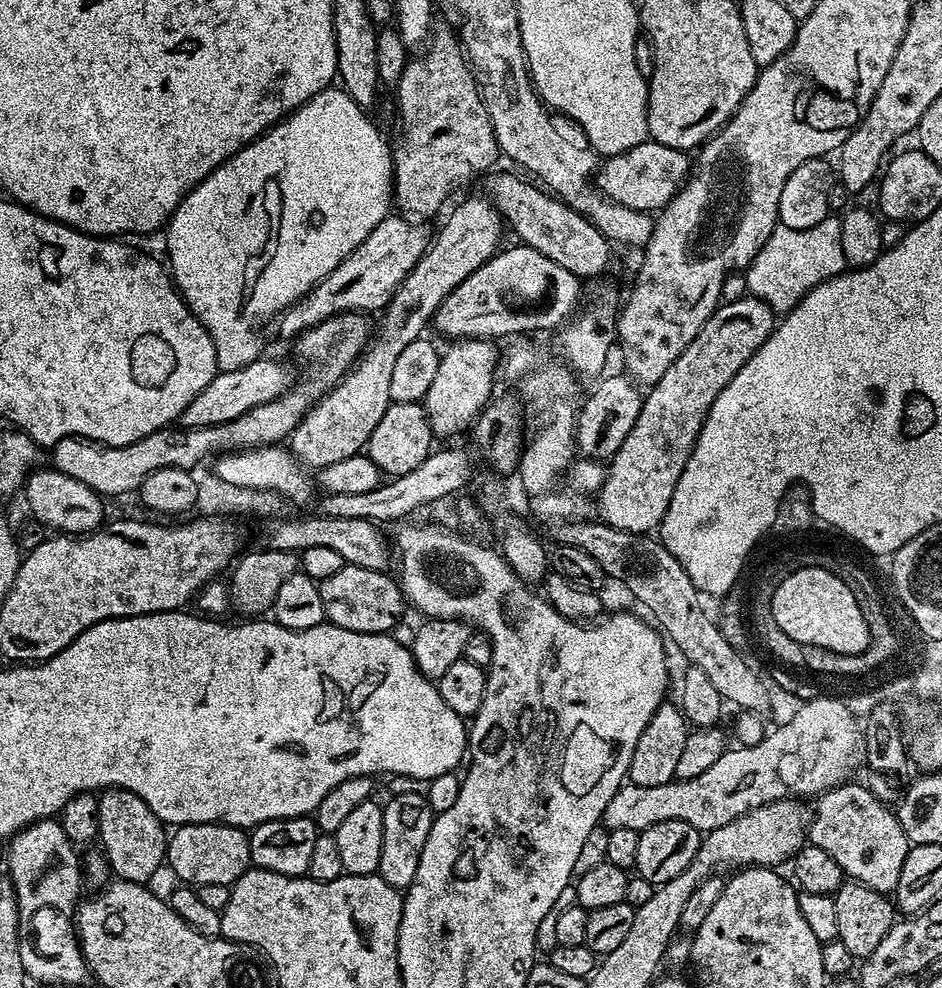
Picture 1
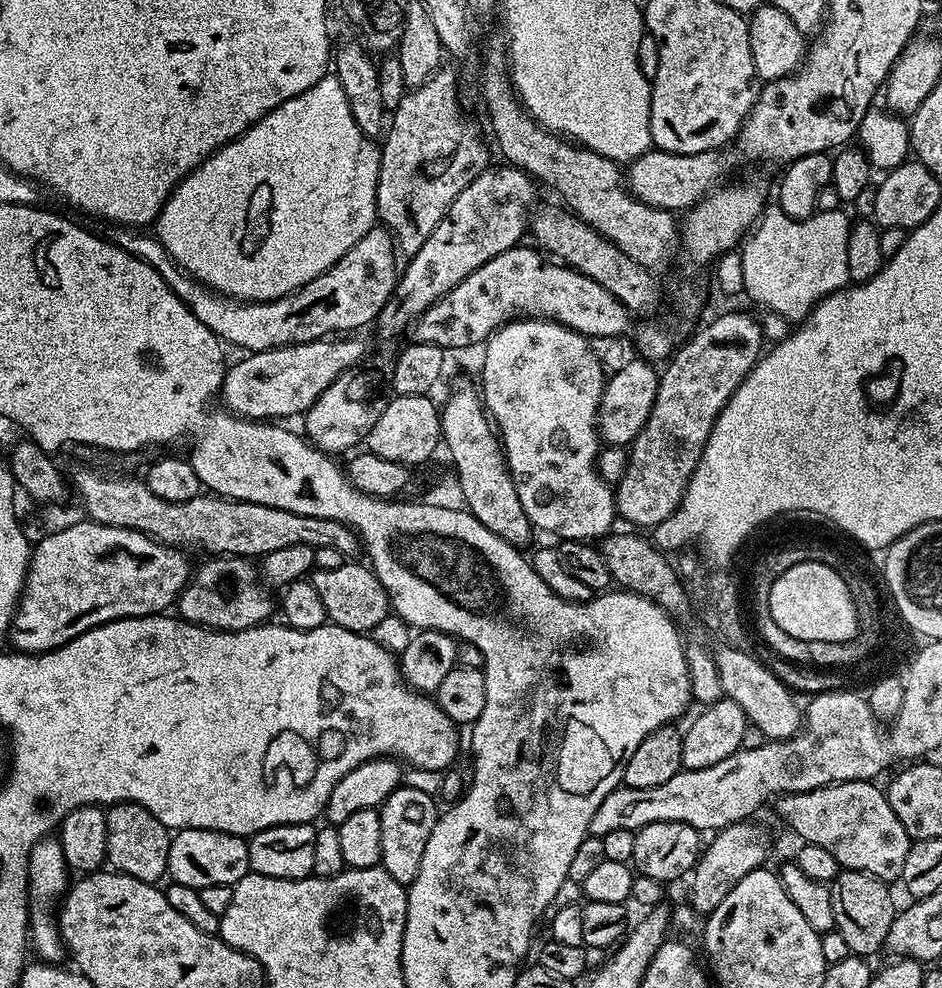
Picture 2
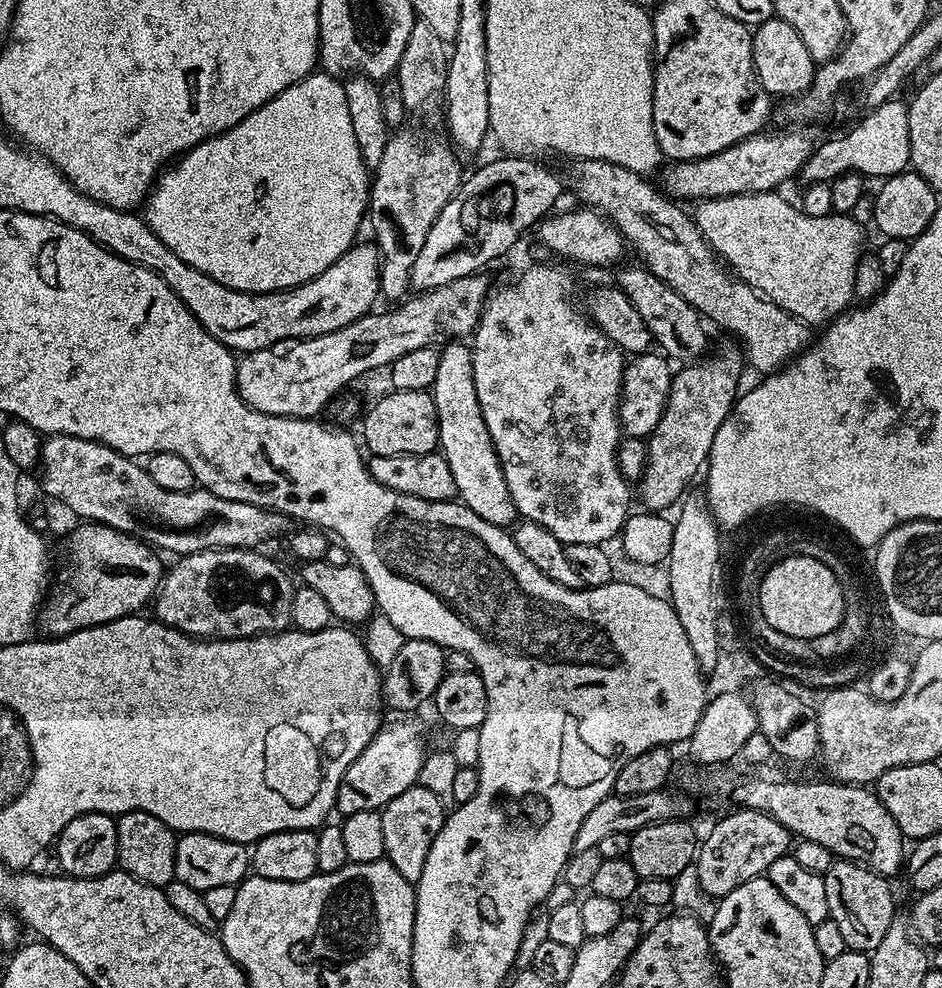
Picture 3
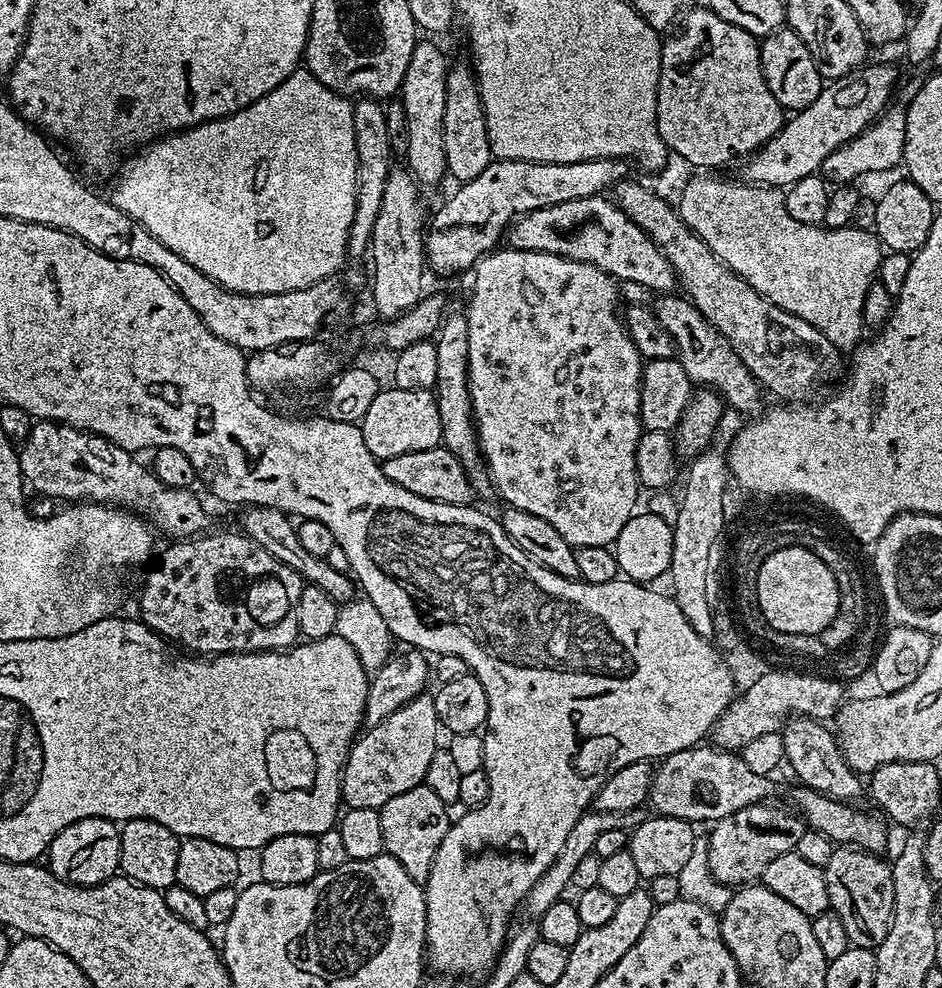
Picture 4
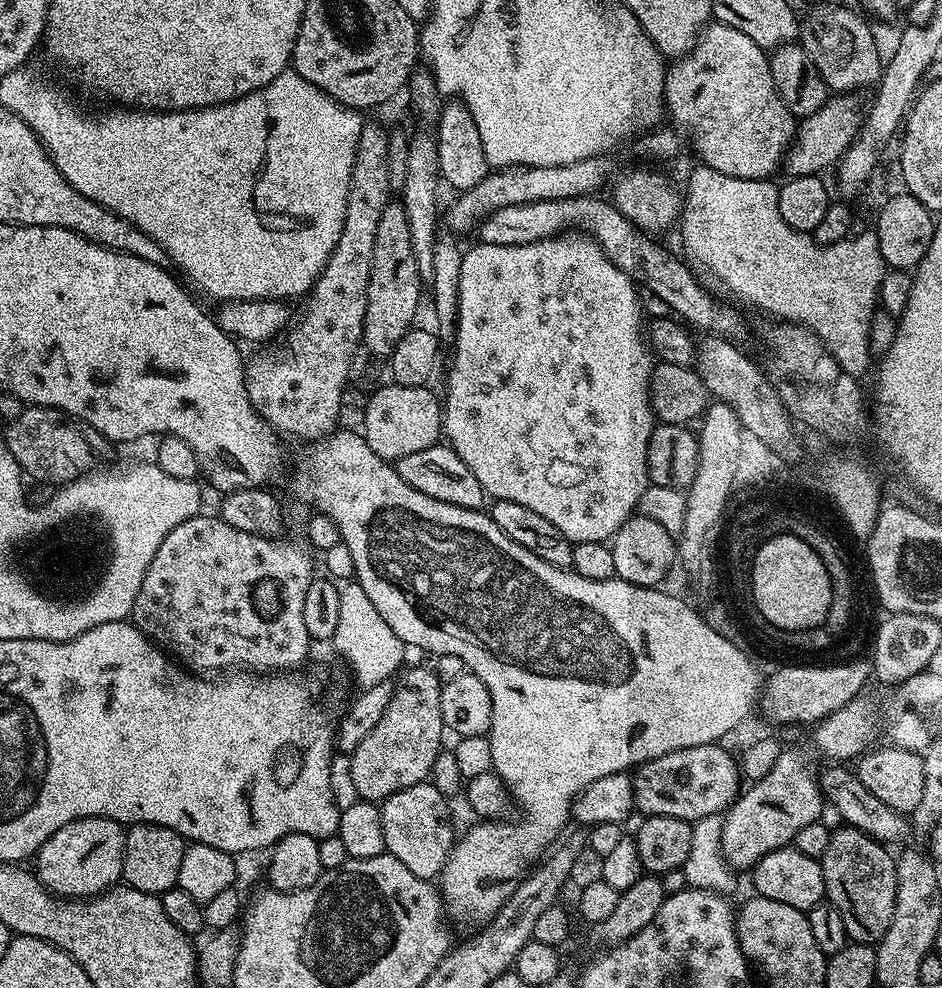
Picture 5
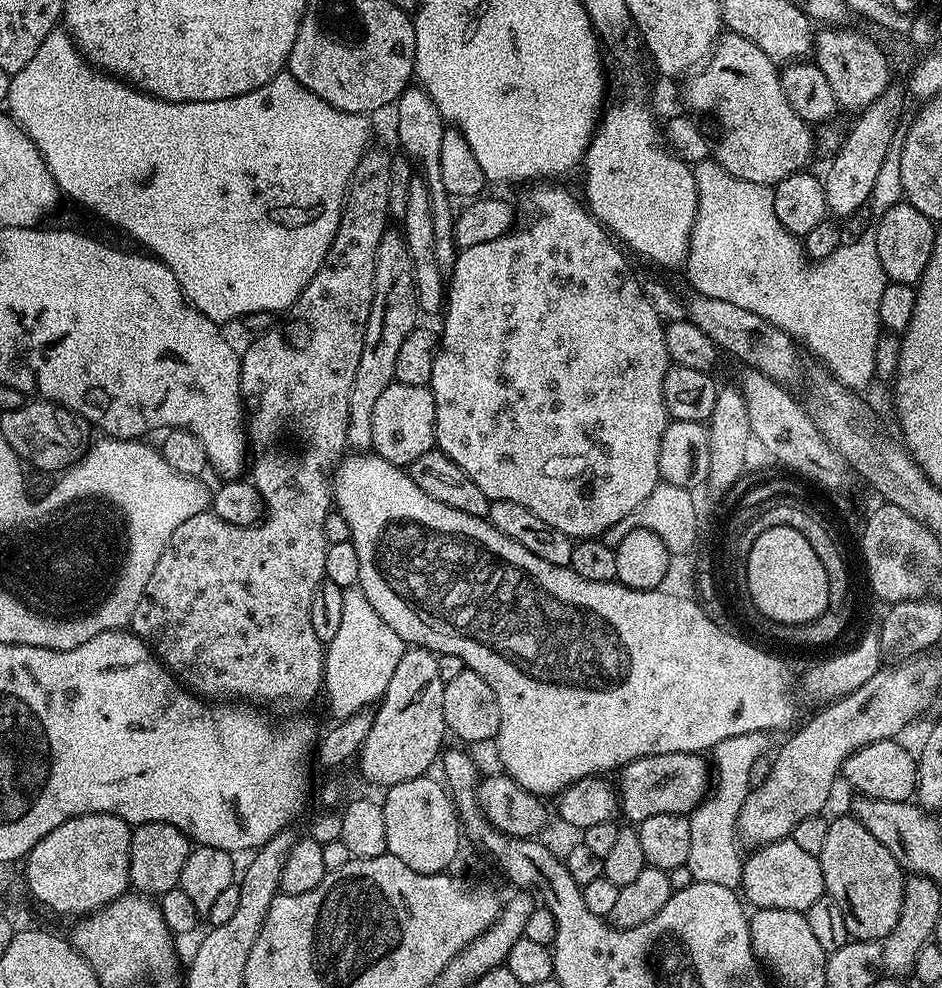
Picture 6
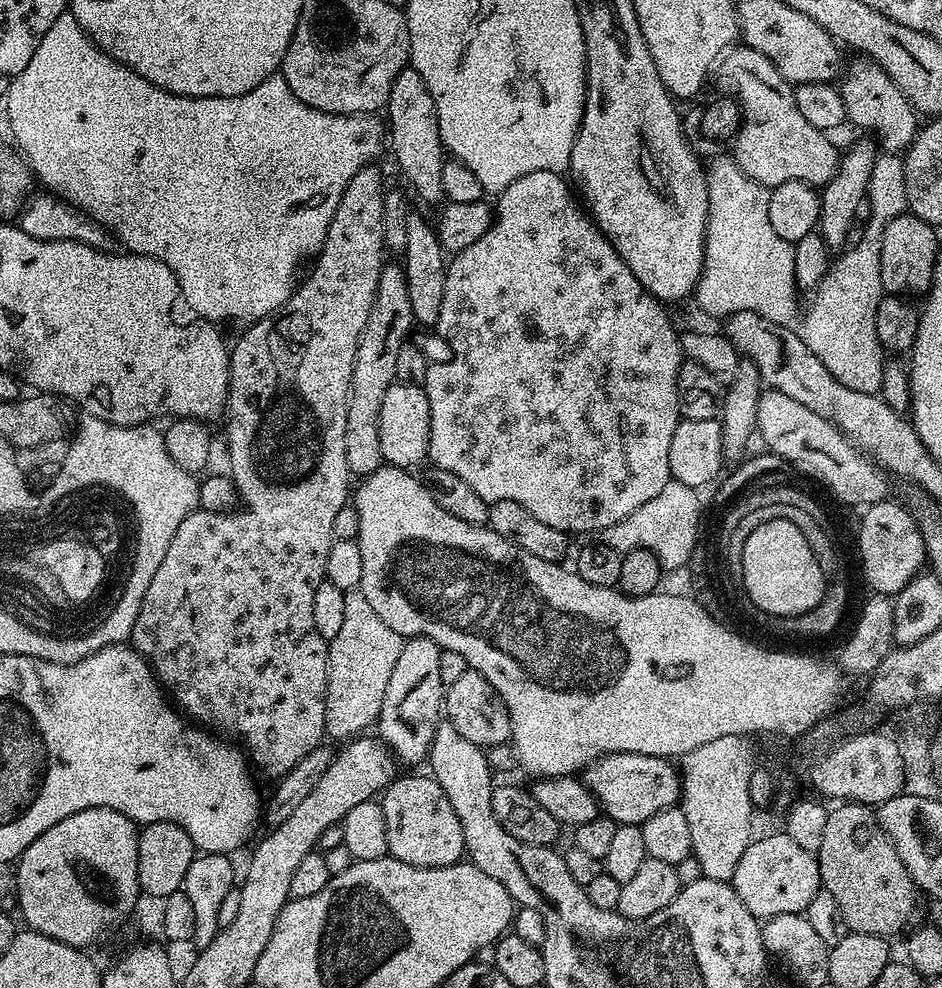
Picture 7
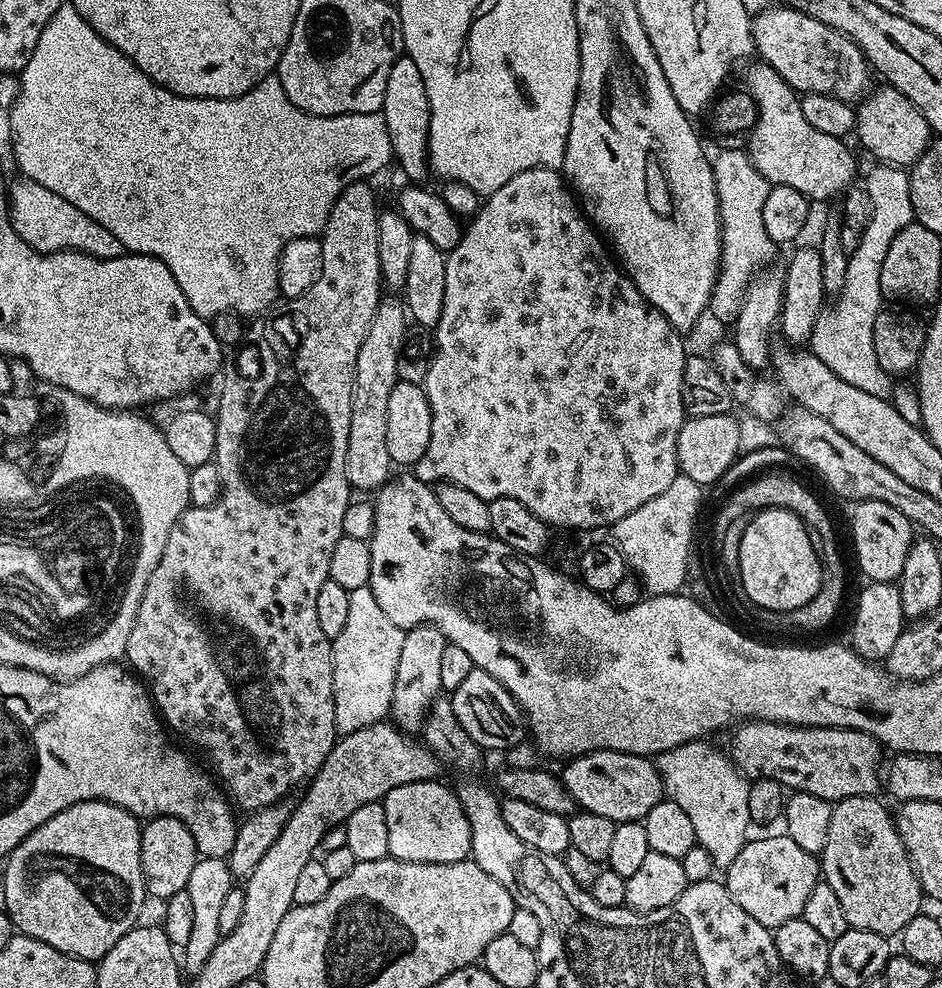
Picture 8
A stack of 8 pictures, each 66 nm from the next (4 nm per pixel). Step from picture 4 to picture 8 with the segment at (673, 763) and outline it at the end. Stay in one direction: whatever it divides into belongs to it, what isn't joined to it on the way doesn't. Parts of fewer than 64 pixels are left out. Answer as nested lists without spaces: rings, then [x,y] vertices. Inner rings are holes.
[[[598,750],[597,752],[587,752],[581,756],[571,757],[567,761],[568,764],[562,771],[562,779],[564,782],[564,788],[570,794],[570,798],[577,805],[579,809],[589,812],[590,814],[602,814],[602,818],[610,818],[616,825],[625,824],[631,820],[643,821],[646,814],[650,814],[650,810],[654,810],[654,806],[658,806],[658,802],[662,799],[665,799],[664,794],[664,783],[660,777],[659,770],[656,769],[655,763],[647,756],[635,756],[634,754],[626,754],[625,752],[619,752],[618,750]]]

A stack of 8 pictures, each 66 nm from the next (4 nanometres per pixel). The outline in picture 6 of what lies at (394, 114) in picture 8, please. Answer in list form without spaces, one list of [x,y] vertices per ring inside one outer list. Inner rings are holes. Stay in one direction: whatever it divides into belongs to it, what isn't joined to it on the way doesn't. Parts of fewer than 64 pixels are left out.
[[[424,86],[405,88],[404,93],[395,102],[394,111],[396,111],[396,140],[400,143],[399,151],[412,161],[424,183],[428,185],[428,197],[432,203],[430,218],[434,218],[434,258],[438,258],[438,266],[445,274],[451,273],[456,265],[458,249],[454,238],[454,226],[456,225],[454,208],[448,205],[450,197],[448,191],[442,186],[442,174],[440,173],[442,138],[446,121],[440,115],[439,104],[432,101],[432,95]]]

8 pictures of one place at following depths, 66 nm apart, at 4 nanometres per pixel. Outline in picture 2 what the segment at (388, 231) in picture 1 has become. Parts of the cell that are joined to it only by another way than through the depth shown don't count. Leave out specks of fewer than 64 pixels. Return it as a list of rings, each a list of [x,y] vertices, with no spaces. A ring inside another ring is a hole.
[[[116,226],[111,231],[112,243],[122,250],[126,250],[131,256],[139,256],[154,270],[158,270],[158,274],[166,282],[166,286],[170,286],[170,290],[174,290],[176,297],[185,304],[190,314],[194,314],[194,318],[198,318],[198,322],[202,322],[202,326],[206,326],[216,336],[219,336],[221,341],[227,342],[229,345],[231,345],[230,343],[237,344],[238,347],[244,348],[240,350],[248,354],[265,352],[271,348],[285,348],[288,344],[309,344],[311,340],[323,340],[329,334],[348,334],[351,333],[348,332],[351,328],[364,328],[367,324],[369,327],[379,316],[380,311],[384,309],[392,293],[396,291],[398,279],[396,260],[398,261],[398,256],[394,251],[393,238],[388,229],[383,226],[371,228],[366,235],[358,238],[358,242],[354,242],[354,246],[350,246],[350,250],[346,250],[346,254],[342,254],[342,258],[338,258],[338,262],[334,262],[334,266],[330,266],[325,272],[318,274],[318,278],[306,282],[306,286],[302,286],[297,292],[291,292],[289,296],[283,296],[277,300],[263,302],[237,302],[212,291],[211,288],[204,287],[195,275],[185,272],[173,260],[155,235],[149,234],[147,236],[144,233],[147,231],[137,230],[132,226]]]

